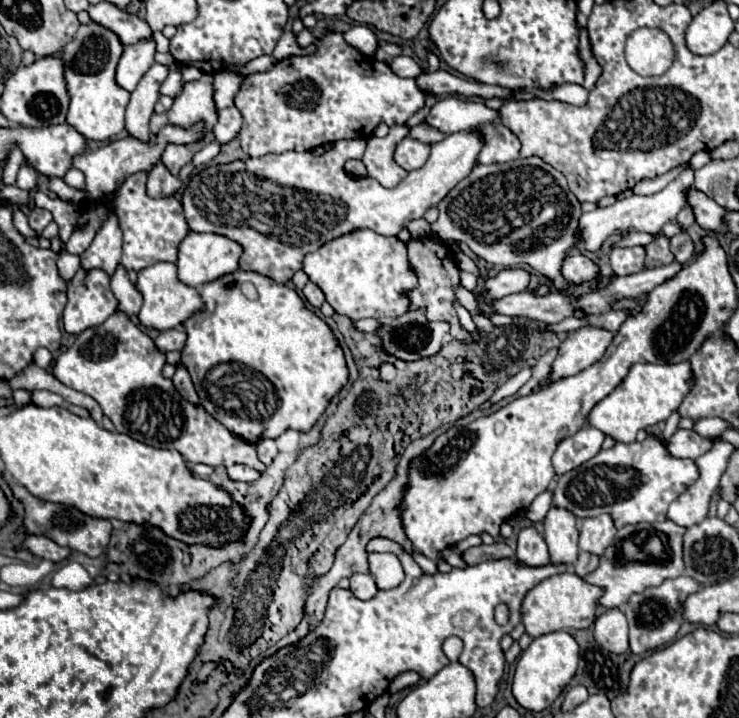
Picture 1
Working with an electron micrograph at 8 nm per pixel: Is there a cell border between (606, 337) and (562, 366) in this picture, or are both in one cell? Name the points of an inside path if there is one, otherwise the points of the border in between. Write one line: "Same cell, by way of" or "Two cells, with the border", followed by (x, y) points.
Same cell, by way of (593, 350)

